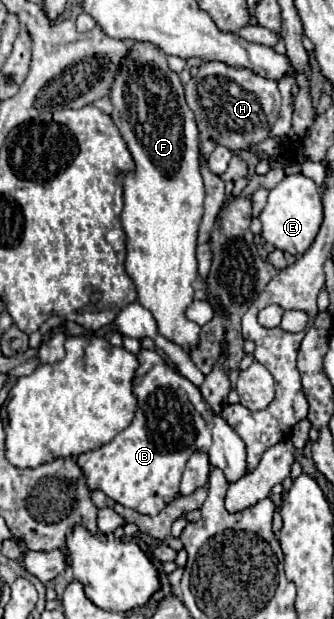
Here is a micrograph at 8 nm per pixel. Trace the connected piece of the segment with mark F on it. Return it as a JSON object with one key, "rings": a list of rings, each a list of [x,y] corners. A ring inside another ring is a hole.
{"rings":[[[134,44],[132,52],[124,60],[124,68],[120,68],[116,76],[110,100],[114,104],[112,120],[136,162],[134,174],[120,176],[124,186],[124,210],[120,220],[128,248],[126,272],[136,284],[138,302],[152,312],[158,324],[158,334],[190,354],[200,346],[200,326],[186,318],[186,308],[194,302],[194,280],[198,278],[196,234],[204,212],[204,184],[198,166],[198,128],[192,110],[184,100],[184,86],[180,84],[178,74],[166,66],[166,56],[158,48],[152,48],[152,44]]]}

